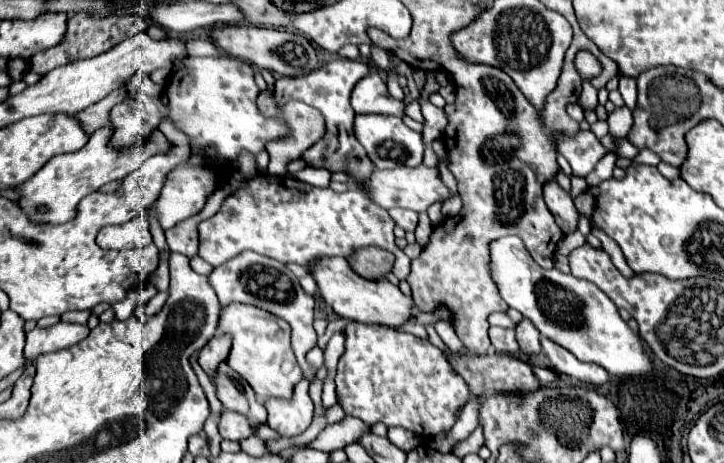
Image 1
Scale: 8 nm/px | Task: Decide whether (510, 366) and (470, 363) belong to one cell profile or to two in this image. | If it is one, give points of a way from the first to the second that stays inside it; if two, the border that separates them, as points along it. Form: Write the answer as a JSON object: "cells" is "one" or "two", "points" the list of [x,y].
{"cells":"one","points":[[490,360]]}

